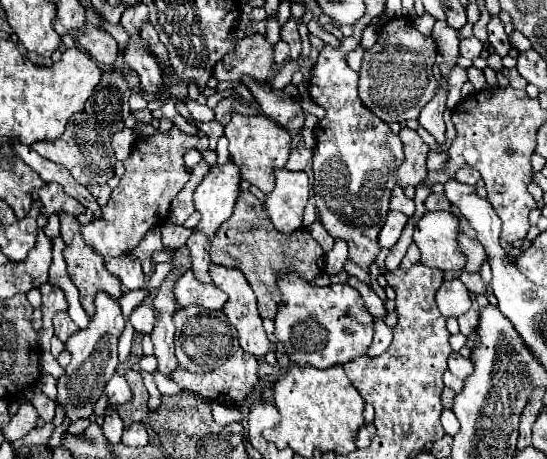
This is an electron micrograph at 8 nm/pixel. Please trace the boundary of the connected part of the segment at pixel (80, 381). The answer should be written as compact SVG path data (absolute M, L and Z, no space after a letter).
M98 294L94 300L94 318L90 318L84 330L78 330L68 342L66 348L72 352L72 362L66 366L66 374L58 378L58 402L64 404L66 416L74 422L78 418L88 418L96 400L100 398L104 386L116 372L116 344L124 332L126 322L120 308L120 302L114 302L108 294Z

